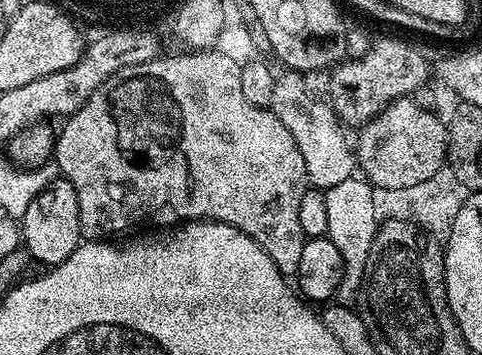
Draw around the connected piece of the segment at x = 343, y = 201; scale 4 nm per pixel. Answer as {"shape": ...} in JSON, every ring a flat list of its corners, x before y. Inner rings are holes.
{"shape":[[359,175,346,178,346,182,338,182,338,186,330,186,324,192,327,207,327,225,329,227,327,237,334,242,334,246,338,246,338,254,342,254,342,262,344,263,344,277,340,283,338,293,339,299,344,302,351,301,351,296,354,295,353,297,355,297,361,291,364,282,364,267,370,258,370,246,374,242,378,227,375,194,377,195,373,185]]}

